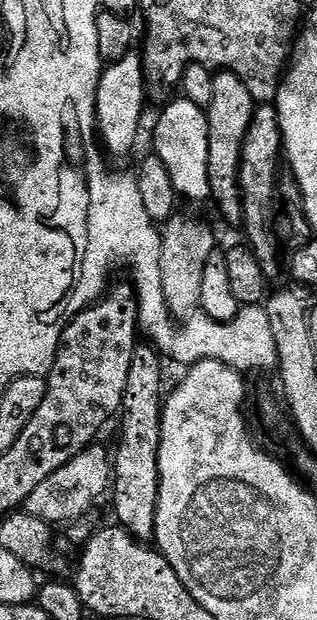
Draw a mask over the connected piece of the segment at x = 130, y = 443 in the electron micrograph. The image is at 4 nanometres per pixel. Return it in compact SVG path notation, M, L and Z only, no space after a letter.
M150 343L136 344L133 363L129 363L129 383L123 396L123 434L119 450L113 453L113 497L115 517L120 526L133 534L135 540L147 543L154 538L159 498L159 448L161 447L161 419L163 418L164 358Z

